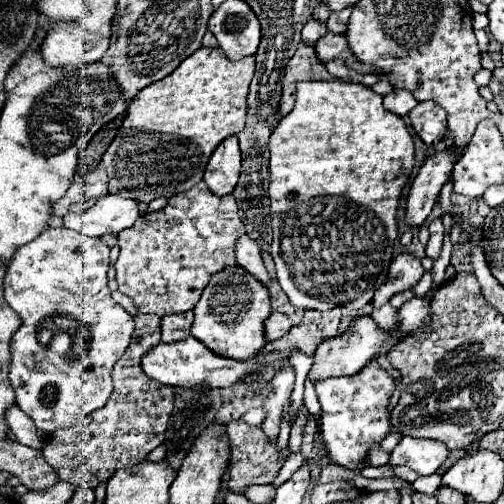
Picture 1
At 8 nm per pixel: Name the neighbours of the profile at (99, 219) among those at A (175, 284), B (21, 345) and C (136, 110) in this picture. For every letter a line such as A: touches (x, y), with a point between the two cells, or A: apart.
A: touches (130, 226)
B: touches (82, 233)
C: touches (124, 196)

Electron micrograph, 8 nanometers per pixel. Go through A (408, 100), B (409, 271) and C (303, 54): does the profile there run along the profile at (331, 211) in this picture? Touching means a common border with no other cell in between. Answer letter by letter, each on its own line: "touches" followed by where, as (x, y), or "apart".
A: touches (390, 110)
B: touches (384, 281)
C: touches (295, 91)

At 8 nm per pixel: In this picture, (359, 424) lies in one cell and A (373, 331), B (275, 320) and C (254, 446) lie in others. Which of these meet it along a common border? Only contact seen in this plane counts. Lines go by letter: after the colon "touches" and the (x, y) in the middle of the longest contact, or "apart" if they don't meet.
A: touches (346, 375)
B: apart
C: apart

